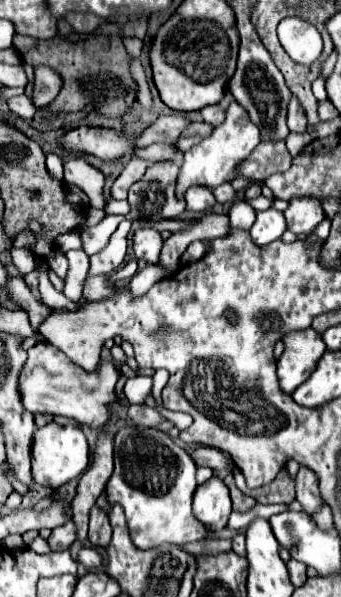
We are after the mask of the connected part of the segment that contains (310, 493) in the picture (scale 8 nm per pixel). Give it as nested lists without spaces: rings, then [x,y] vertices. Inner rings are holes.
[[[303,468],[299,470],[297,474],[297,482],[295,482],[295,490],[297,490],[297,500],[299,504],[303,506],[303,510],[313,516],[315,512],[319,512],[319,508],[325,504],[321,500],[321,494],[319,494],[319,480],[317,480],[317,474],[311,472],[309,468]]]

